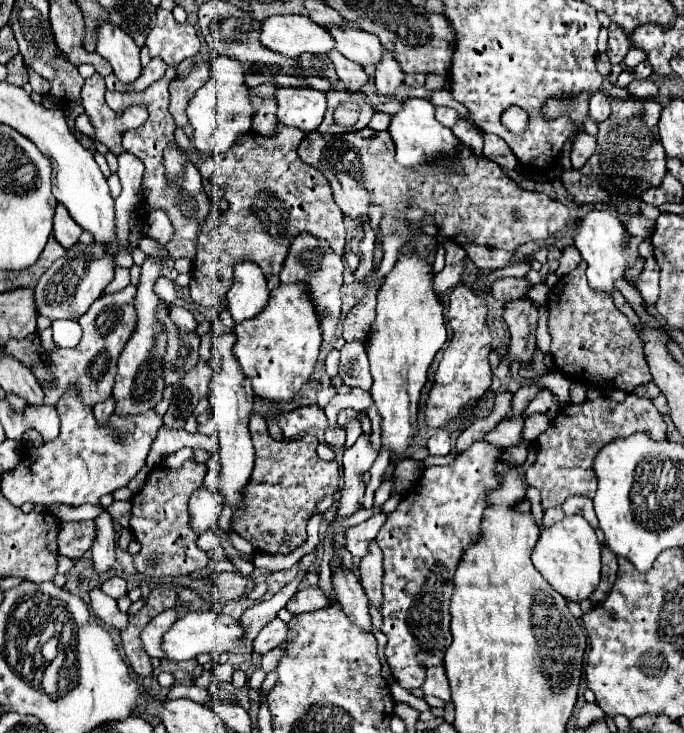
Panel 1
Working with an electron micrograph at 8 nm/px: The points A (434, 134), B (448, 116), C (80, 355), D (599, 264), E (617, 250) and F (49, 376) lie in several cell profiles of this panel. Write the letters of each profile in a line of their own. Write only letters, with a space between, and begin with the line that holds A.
A
B
C F
D E

